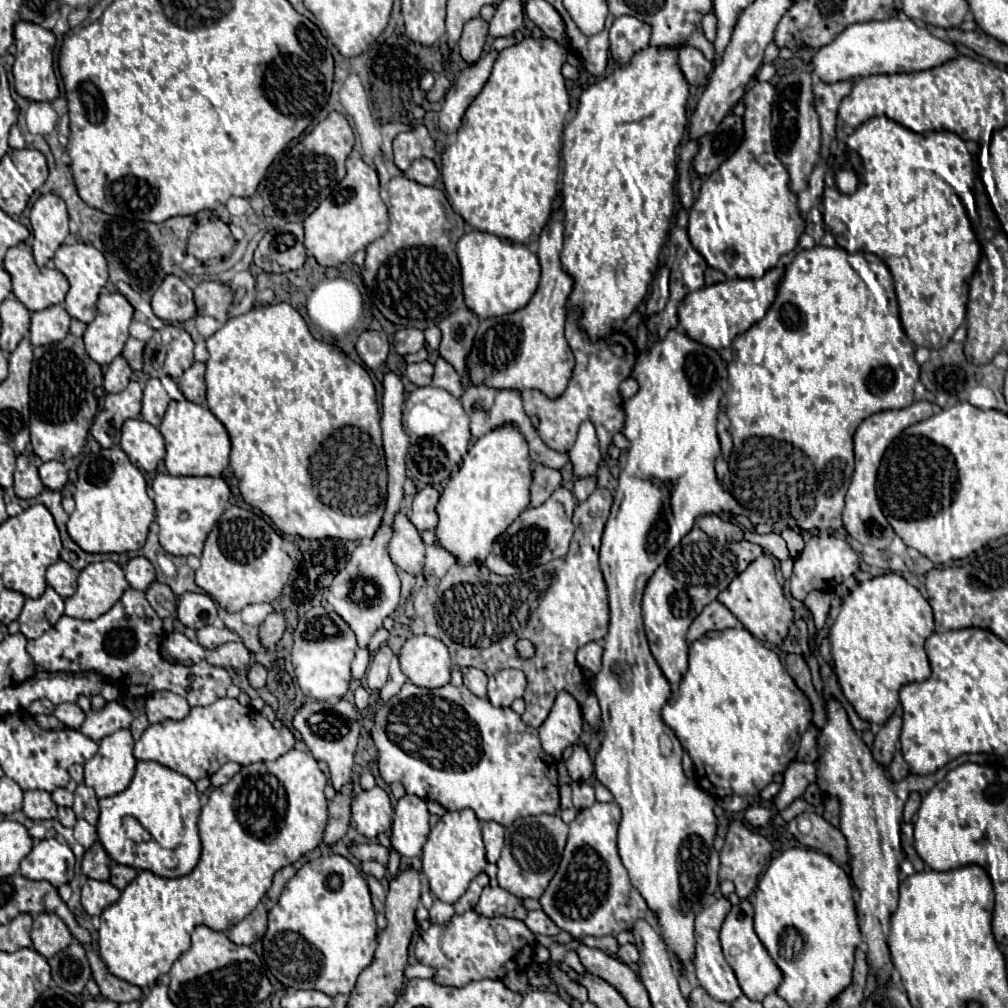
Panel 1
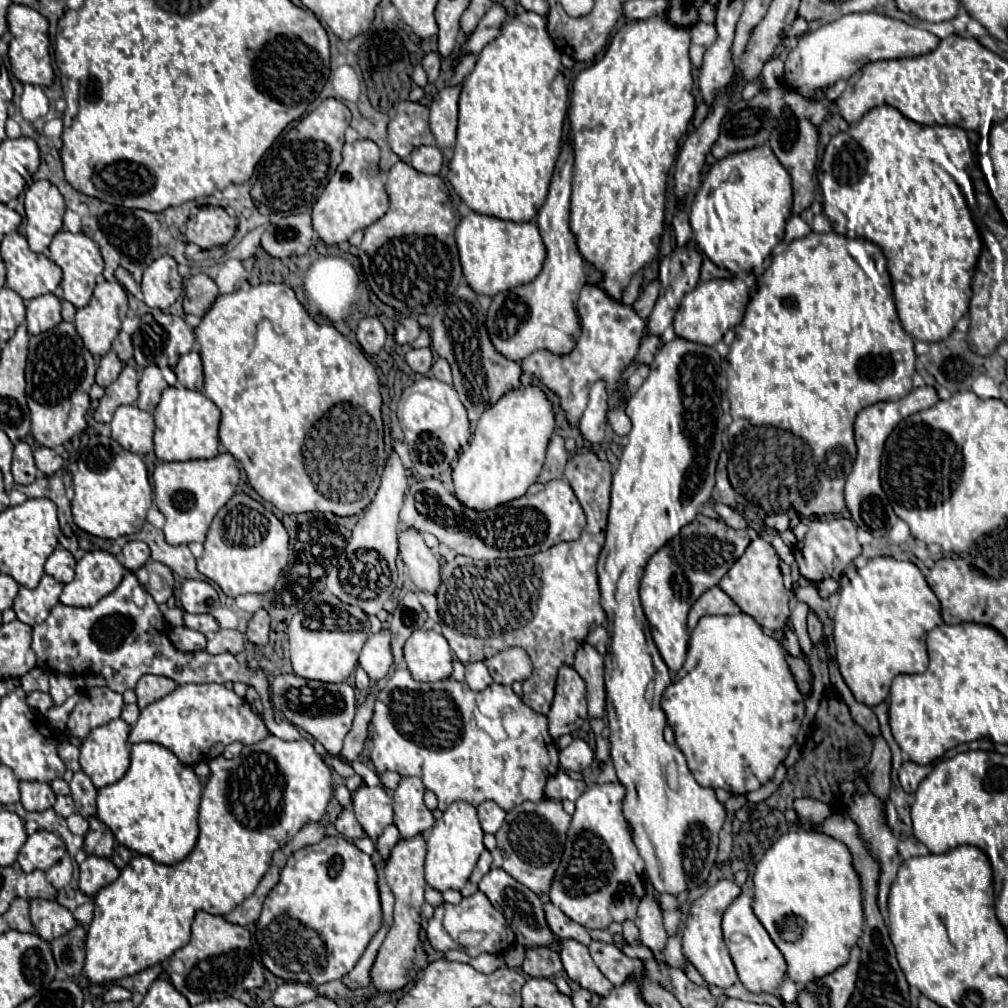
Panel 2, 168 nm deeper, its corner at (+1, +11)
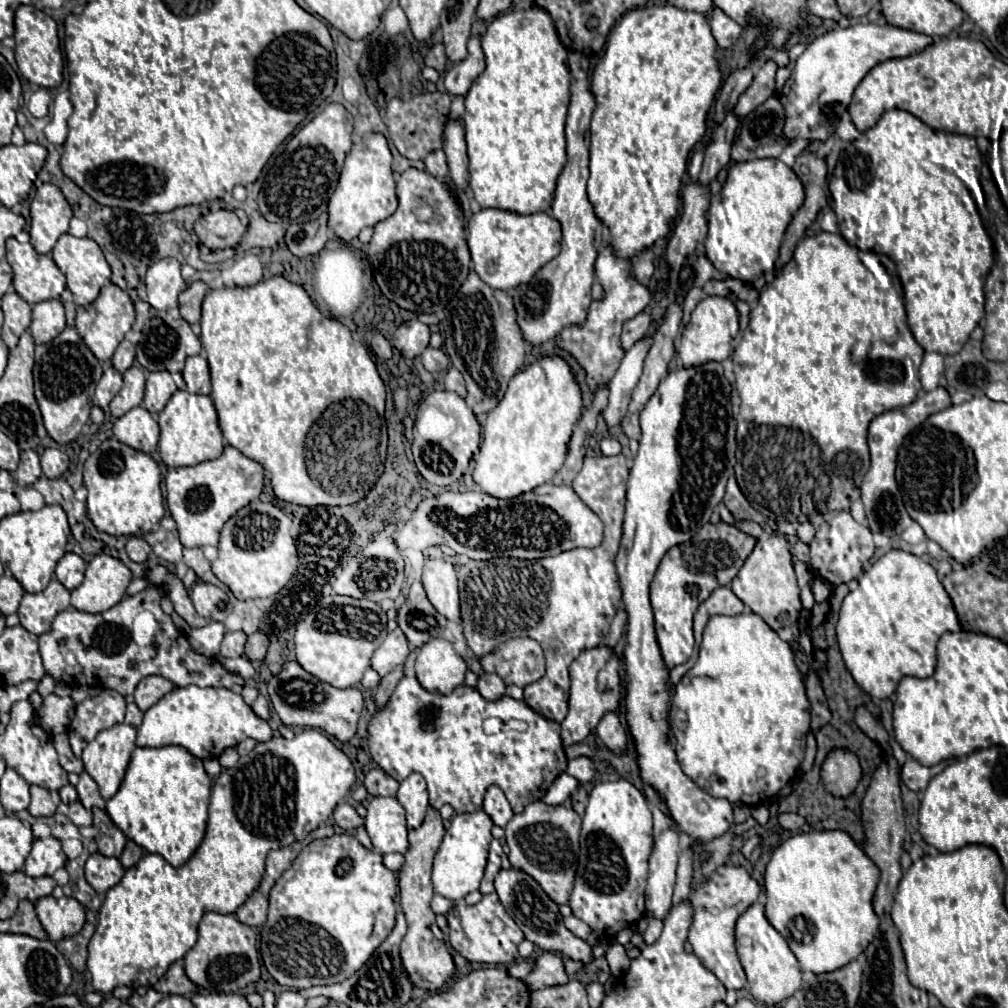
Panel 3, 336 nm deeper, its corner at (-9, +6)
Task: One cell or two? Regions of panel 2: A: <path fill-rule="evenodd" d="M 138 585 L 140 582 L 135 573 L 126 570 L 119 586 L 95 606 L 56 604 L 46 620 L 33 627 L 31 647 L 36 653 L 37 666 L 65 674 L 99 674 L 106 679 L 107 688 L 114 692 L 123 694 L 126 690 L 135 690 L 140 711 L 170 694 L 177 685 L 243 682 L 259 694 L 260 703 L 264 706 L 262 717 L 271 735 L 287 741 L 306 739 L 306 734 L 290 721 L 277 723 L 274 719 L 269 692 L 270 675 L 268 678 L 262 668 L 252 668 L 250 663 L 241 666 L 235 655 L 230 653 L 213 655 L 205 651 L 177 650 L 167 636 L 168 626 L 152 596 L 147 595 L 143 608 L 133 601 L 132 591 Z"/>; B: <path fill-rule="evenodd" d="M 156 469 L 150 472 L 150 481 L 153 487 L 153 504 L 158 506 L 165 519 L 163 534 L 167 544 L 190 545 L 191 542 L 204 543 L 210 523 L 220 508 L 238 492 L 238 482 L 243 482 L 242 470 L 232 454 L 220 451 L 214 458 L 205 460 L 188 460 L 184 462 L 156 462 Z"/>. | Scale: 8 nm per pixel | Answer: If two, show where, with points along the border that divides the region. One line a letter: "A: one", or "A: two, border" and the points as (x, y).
A: two, border (176, 685), (165, 675), (146, 673), (137, 682), (135, 689)
B: one

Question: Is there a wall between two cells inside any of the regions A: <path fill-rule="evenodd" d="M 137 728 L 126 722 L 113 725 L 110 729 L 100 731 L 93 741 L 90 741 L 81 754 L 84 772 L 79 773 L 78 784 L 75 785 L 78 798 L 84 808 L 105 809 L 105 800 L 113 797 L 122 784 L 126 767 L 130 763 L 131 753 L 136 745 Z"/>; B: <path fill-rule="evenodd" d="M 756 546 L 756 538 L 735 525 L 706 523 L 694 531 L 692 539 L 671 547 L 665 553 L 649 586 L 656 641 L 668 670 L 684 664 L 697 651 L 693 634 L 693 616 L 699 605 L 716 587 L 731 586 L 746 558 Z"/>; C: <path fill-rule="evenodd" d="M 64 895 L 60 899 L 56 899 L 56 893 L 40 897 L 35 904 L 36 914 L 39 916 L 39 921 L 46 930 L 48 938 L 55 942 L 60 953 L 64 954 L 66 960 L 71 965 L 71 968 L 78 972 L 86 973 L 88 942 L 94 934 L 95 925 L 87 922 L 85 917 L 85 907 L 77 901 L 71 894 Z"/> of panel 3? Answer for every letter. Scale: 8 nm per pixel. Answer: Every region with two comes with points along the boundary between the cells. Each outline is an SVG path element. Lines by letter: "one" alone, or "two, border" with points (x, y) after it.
A: two, border (84, 772), (95, 782), (99, 794), (104, 800)
B: one
C: two, border (86, 921), (76, 934), (66, 936), (55, 942)

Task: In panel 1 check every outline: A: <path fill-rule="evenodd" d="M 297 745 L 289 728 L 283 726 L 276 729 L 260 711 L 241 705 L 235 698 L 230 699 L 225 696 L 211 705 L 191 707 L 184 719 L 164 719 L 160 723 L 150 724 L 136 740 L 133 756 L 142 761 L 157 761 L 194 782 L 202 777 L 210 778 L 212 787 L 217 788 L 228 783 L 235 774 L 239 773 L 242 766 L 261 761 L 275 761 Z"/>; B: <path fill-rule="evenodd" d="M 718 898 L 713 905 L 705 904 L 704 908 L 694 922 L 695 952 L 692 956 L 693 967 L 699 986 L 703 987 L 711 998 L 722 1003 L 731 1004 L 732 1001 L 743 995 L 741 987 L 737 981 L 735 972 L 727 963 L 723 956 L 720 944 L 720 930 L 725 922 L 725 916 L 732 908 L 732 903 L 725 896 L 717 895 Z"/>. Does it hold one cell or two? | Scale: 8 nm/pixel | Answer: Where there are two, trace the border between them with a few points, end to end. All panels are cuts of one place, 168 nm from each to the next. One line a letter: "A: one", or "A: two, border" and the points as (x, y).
A: two, border (241, 766), (237, 762), (227, 761), (210, 778)
B: one

